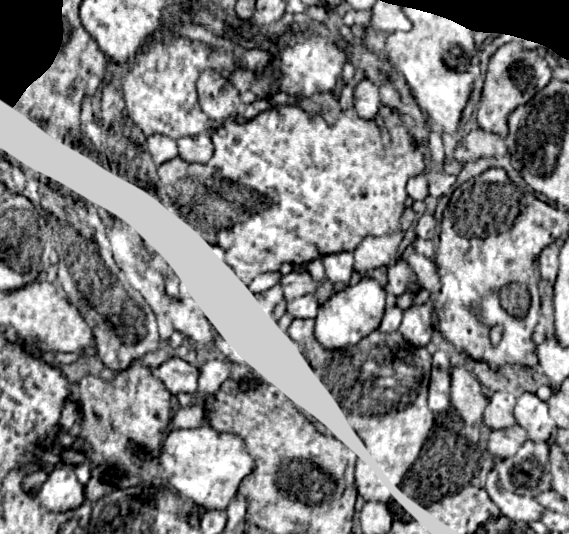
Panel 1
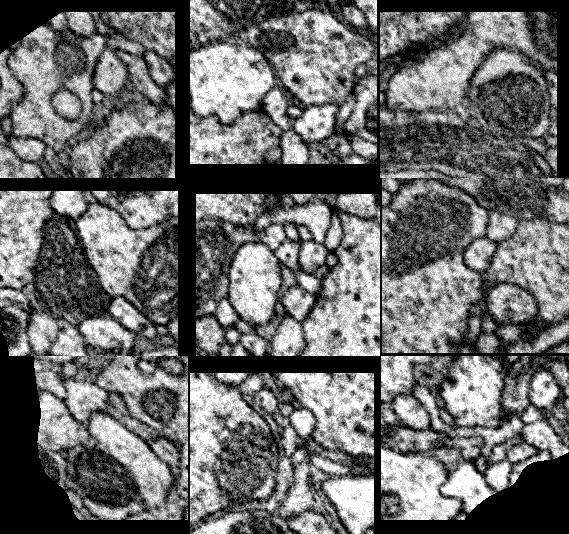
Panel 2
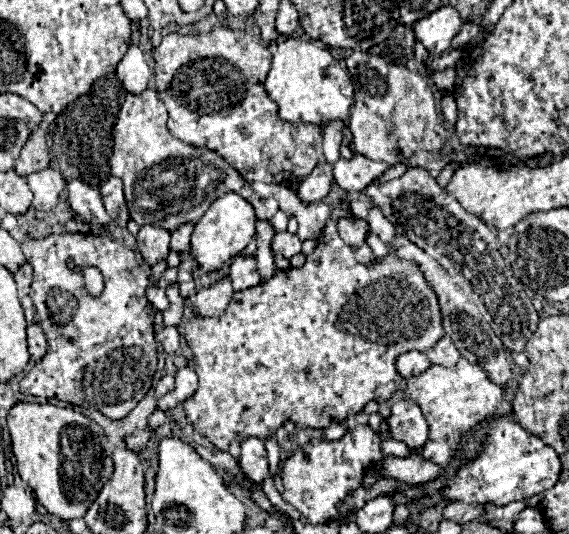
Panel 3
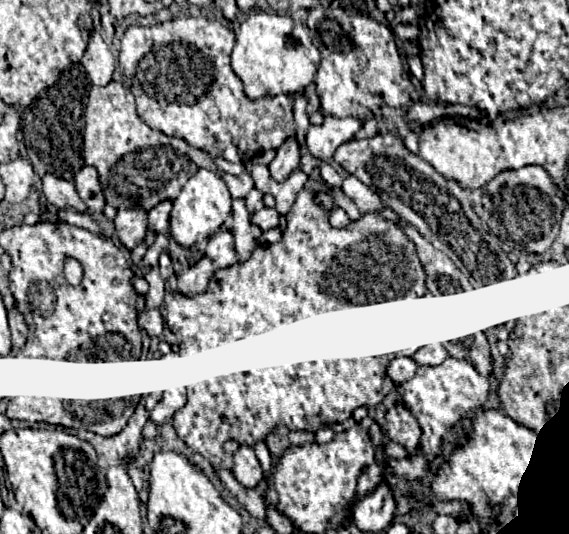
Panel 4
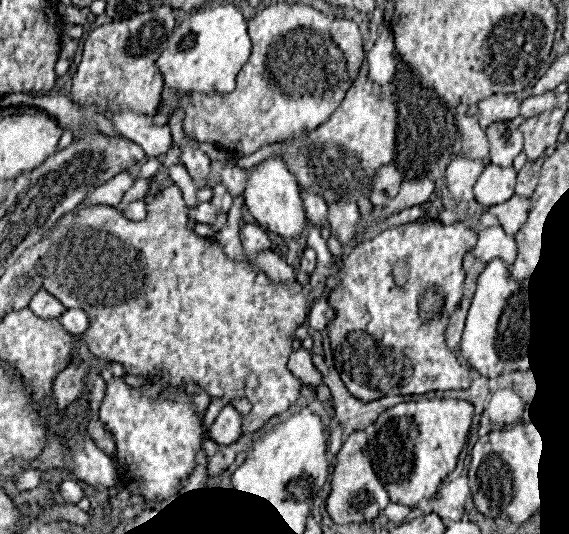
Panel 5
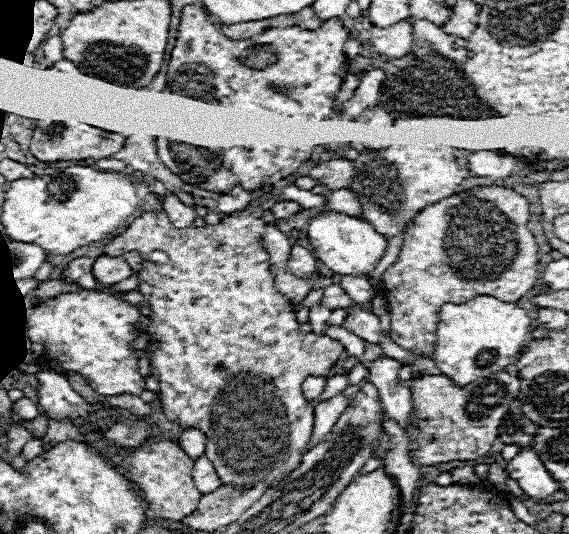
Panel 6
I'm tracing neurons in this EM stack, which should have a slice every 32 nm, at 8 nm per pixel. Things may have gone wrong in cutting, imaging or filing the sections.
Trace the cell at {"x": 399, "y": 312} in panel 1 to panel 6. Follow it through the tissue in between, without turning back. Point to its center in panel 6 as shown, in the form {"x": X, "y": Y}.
{"x": 343, "y": 202}

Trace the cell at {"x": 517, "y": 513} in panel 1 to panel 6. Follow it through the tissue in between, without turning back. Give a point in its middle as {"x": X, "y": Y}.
{"x": 464, "y": 13}

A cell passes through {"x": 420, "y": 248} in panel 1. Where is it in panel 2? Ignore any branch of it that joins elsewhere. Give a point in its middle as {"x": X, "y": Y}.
{"x": 253, "y": 384}

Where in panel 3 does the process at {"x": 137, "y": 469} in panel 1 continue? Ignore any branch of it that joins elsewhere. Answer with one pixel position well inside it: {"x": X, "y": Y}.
{"x": 394, "y": 116}

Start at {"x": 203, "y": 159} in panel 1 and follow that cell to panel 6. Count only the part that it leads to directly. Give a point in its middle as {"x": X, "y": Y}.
{"x": 192, "y": 443}

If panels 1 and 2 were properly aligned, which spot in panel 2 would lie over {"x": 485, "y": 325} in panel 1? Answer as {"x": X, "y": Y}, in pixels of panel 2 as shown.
{"x": 157, "y": 363}

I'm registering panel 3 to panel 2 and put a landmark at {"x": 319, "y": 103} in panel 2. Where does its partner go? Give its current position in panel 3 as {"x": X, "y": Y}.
{"x": 369, "y": 157}

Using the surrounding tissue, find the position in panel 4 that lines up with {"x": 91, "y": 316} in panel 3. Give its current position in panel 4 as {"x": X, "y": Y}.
{"x": 72, "y": 303}

